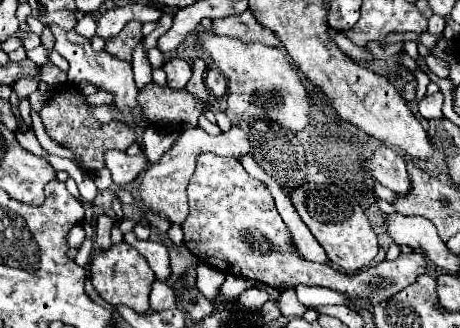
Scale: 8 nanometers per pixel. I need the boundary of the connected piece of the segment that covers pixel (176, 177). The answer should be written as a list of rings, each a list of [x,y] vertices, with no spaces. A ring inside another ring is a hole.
[[[200,126],[184,130],[180,134],[180,138],[172,144],[172,148],[160,160],[142,172],[142,176],[140,176],[140,188],[138,188],[142,204],[148,206],[150,210],[154,210],[156,214],[164,216],[172,224],[182,224],[186,220],[186,214],[188,214],[186,186],[190,182],[190,176],[194,174],[196,158],[202,152],[216,152],[220,156],[228,156],[228,158],[234,158],[238,162],[242,160],[242,156],[248,156],[248,154],[252,156],[248,134],[242,128],[238,128],[238,126],[232,126],[230,132],[218,134],[218,136],[210,136]]]

